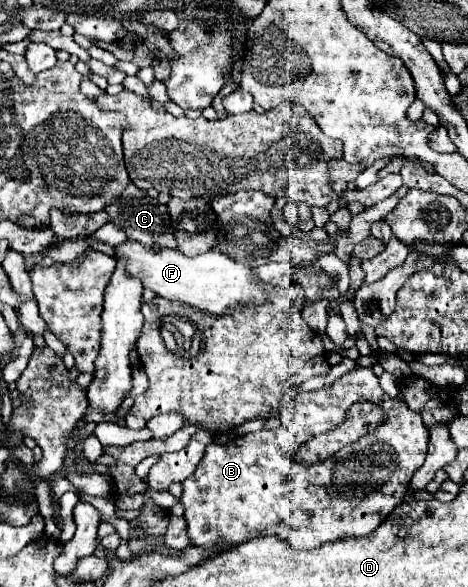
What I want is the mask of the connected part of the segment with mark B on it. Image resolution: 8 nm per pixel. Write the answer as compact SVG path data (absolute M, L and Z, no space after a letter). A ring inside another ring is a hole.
M354 369L346 377L338 379L330 389L326 387L320 391L296 395L296 413L288 427L280 425L276 429L260 429L256 433L236 437L226 445L210 443L194 475L182 483L184 491L180 501L186 509L184 519L188 521L188 537L192 545L214 549L220 543L222 549L230 549L260 535L278 535L288 545L292 545L292 549L302 551L320 547L322 543L332 541L340 535L372 533L392 513L392 509L402 503L414 471L424 463L428 451L428 429L424 427L418 413L406 409L406 403L402 403L398 397L390 399L382 395L382 399L378 399L376 403L384 407L388 423L382 425L374 435L362 437L358 443L340 449L334 457L318 465L302 465L294 459L304 441L326 431L330 423L340 423L344 419L344 411L354 403L354 397L358 393L372 395L372 383L362 383L360 379L366 379L362 375L362 369Z

